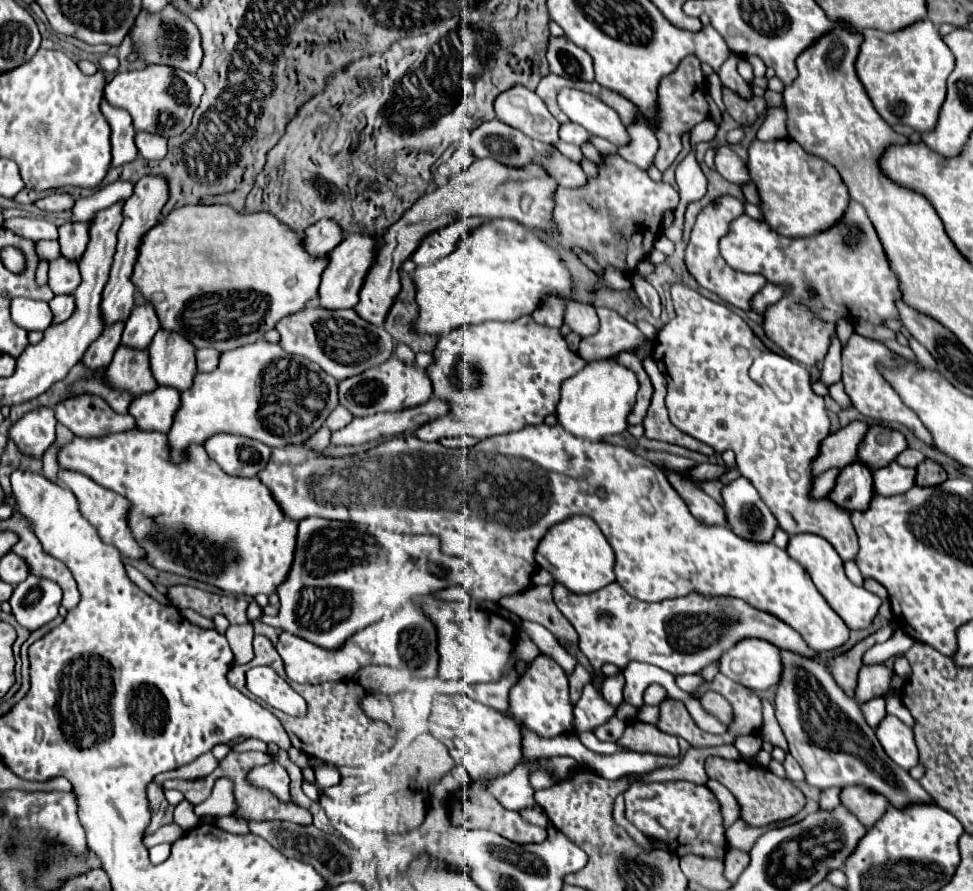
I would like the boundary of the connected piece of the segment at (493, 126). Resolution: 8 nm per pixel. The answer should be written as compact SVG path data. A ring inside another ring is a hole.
M493 119L493 121L487 121L487 123L479 125L471 135L469 147L471 147L473 155L493 157L495 161L503 163L505 167L513 167L513 169L523 169L523 167L535 163L535 165L543 167L545 173L551 175L551 179L555 179L563 187L581 187L585 183L585 179L587 179L581 165L571 161L569 157L565 157L557 147L547 145L547 143L539 143L535 139L529 139L527 135L523 135L521 131L515 131L513 127L501 123L499 119Z

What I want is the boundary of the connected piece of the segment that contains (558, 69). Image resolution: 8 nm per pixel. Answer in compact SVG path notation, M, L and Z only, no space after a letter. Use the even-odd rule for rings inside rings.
M549 37L547 61L551 65L551 73L561 75L571 81L593 81L593 59L591 55L577 47L573 41L563 37Z

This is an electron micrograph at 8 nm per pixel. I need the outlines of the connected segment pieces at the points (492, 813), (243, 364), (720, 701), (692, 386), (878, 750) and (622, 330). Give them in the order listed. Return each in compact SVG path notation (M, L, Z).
M473 783L467 793L465 813L475 829L495 831L515 843L543 843L547 831L523 821L517 811L505 809L493 795L483 791L481 783Z
M259 339L247 347L231 349L221 353L219 365L211 373L197 373L193 387L181 393L181 405L173 417L173 427L167 433L171 461L181 463L187 459L187 449L197 443L203 445L205 439L217 433L231 433L241 437L257 439L271 449L289 447L305 443L313 433L319 431L327 415L337 407L337 379L323 373L317 363L311 363L305 357L287 353L281 345Z
M707 691L701 695L699 701L707 713L717 717L723 724L728 725L732 721L733 707L721 693Z
M681 283L671 287L671 297L677 317L661 329L653 349L653 359L661 367L665 363L667 371L665 405L671 423L679 431L713 447L715 453L731 449L737 455L737 467L741 475L751 479L751 483L759 491L759 497L763 499L763 503L767 503L783 531L787 531L789 535L819 535L835 547L843 561L855 561L859 545L849 519L851 513L839 511L839 507L835 507L829 499L821 499L815 503L807 499L807 487L811 487L813 481L811 459L817 455L819 443L829 435L829 419L825 413L823 397L811 391L809 371L803 365L791 363L791 359L773 353L771 349L761 347L763 341L755 337L751 327L739 315L729 311L723 303L715 303Z
M781 651L781 655L783 679L777 689L775 715L789 741L789 751L801 765L805 781L811 787L823 791L829 787L863 785L883 795L895 809L933 803L933 797L921 787L921 783L887 757L857 701L845 695L817 659L801 659L801 655L789 651Z
M597 307L597 315L601 321L599 333L582 338L579 343L578 353L583 359L593 361L617 355L621 351L633 351L641 359L651 355L651 349L643 347L643 333L617 311Z

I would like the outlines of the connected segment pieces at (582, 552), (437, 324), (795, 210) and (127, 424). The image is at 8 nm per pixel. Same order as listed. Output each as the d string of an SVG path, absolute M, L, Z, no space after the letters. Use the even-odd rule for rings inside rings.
M583 515L569 517L567 521L553 525L539 541L535 549L535 561L539 569L547 569L553 575L555 583L565 585L575 593L593 593L615 581L613 551L593 519Z
M493 219L479 229L467 233L457 249L445 259L417 267L413 273L415 283L415 301L419 303L419 315L413 323L417 335L443 335L465 323L483 323L483 321L515 321L521 315L529 315L541 303L543 295L559 293L569 299L569 273L559 259L559 255L535 233L527 231L521 223L509 219Z
M755 139L749 145L747 161L749 177L759 191L759 209L763 219L781 235L813 235L823 227L835 223L847 209L849 193L839 177L839 171L817 155L807 155L793 139L779 139L763 143Z
M77 395L77 397L69 397L61 403L55 405L55 419L65 425L67 429L73 431L75 437L83 437L83 439L101 439L109 433L119 433L119 431L127 431L135 427L135 421L131 421L131 415L117 415L103 397L99 395Z

